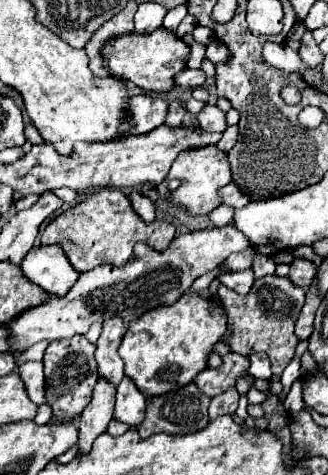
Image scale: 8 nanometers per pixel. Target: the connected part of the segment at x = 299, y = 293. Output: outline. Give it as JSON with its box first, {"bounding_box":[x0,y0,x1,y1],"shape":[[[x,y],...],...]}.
{"bounding_box":[216,275,306,375],"shape":[[[268,275],[262,279],[256,279],[252,291],[248,295],[238,295],[236,291],[220,285],[216,291],[218,299],[222,301],[226,313],[228,313],[228,335],[224,335],[224,343],[230,347],[230,351],[240,355],[250,355],[256,351],[264,351],[272,361],[274,375],[282,375],[284,367],[292,361],[298,337],[294,335],[296,319],[304,305],[306,291],[292,285],[288,277]]]}

